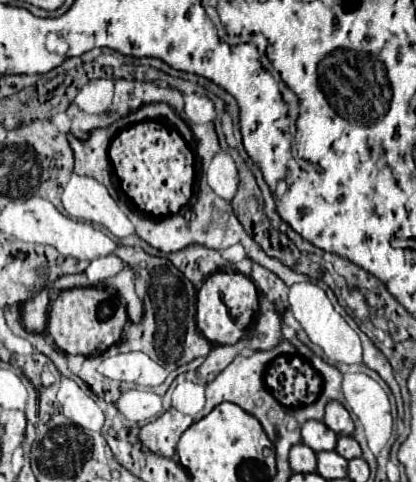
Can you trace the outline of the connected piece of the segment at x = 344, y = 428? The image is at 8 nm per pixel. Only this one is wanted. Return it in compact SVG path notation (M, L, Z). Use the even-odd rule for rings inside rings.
M329 401L325 407L323 423L333 429L337 435L351 435L353 433L353 419L349 411L339 401Z

